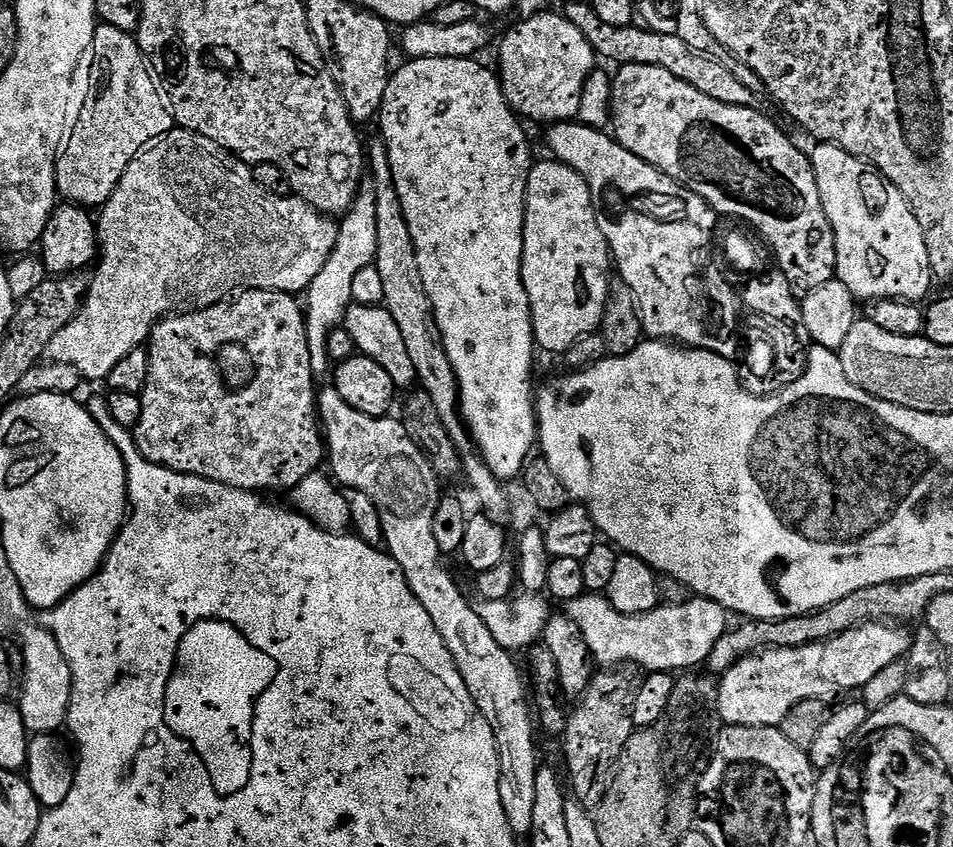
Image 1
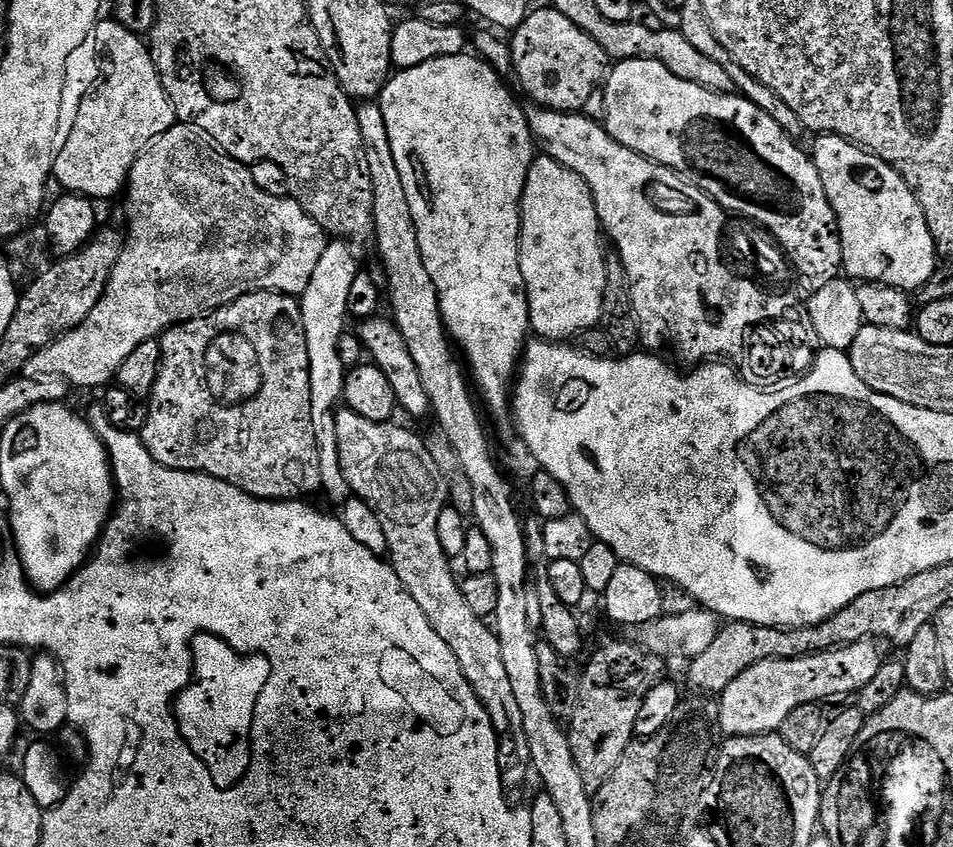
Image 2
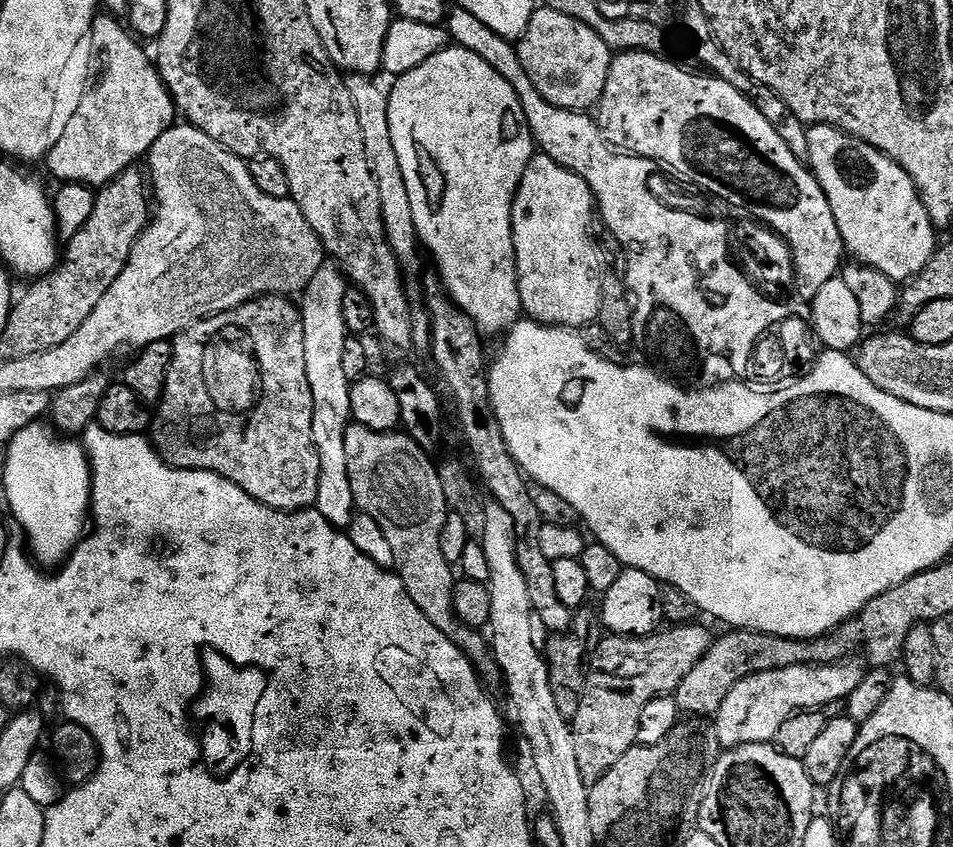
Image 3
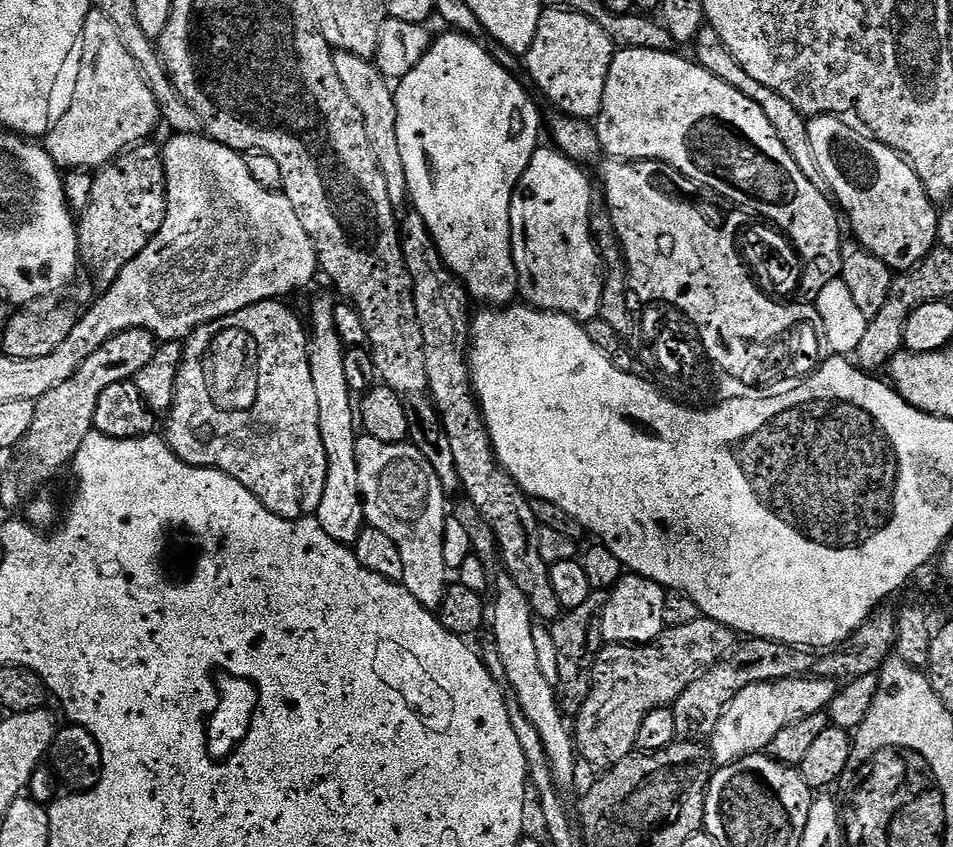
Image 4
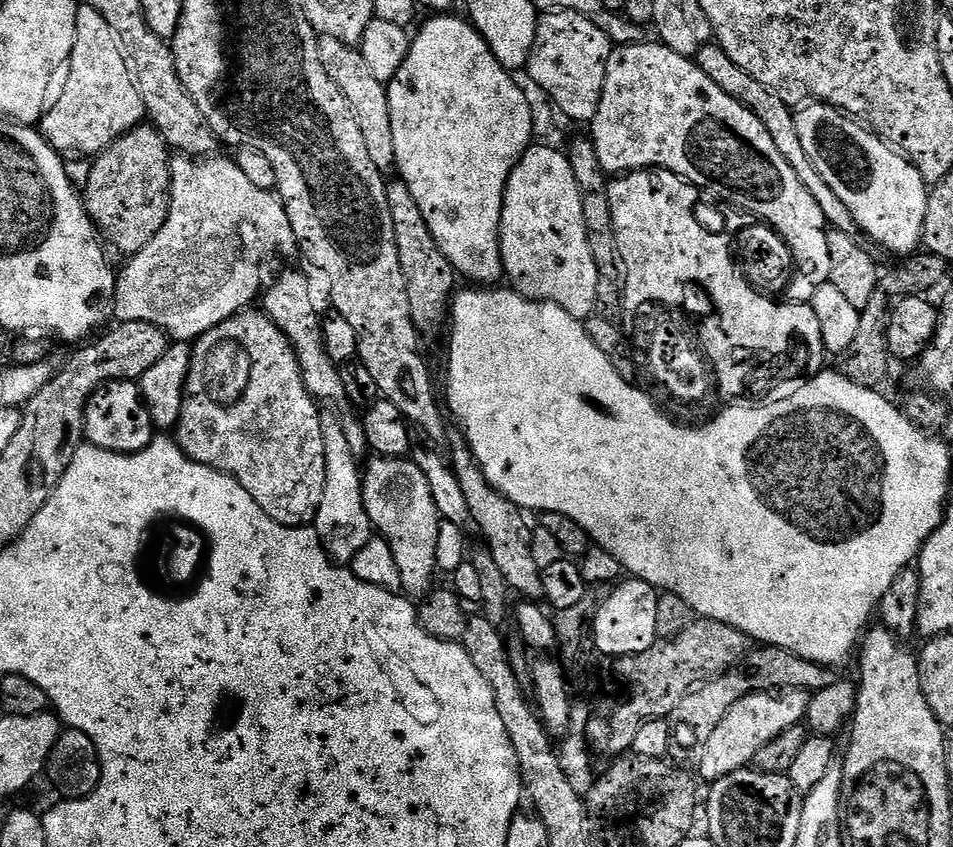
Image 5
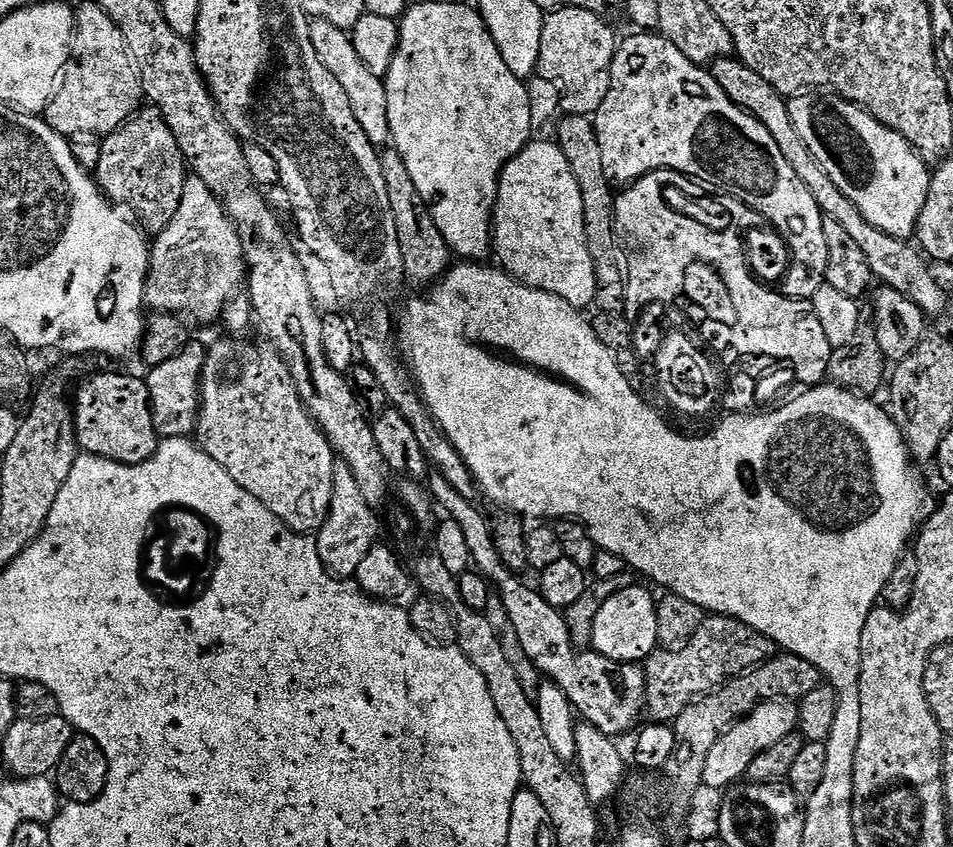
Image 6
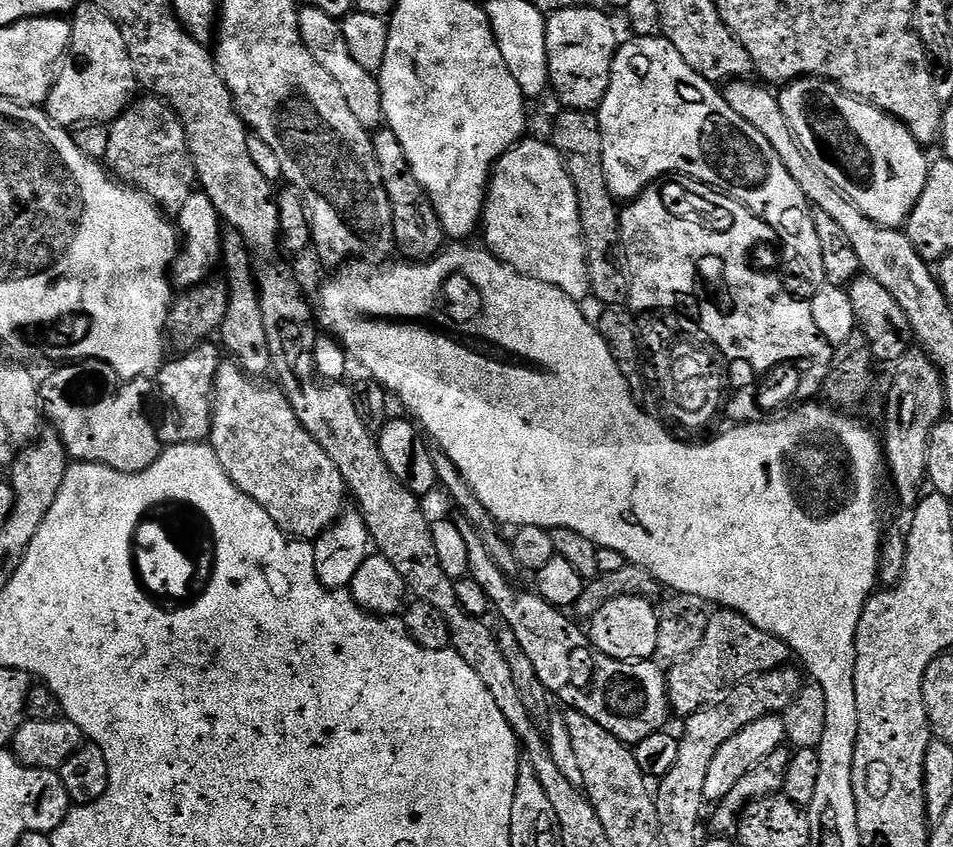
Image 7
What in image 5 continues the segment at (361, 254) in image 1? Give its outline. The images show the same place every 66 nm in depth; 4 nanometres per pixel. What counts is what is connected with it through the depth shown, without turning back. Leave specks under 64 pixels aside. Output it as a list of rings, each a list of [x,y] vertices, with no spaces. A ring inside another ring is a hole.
[[[321,415],[322,438],[326,450],[326,490],[322,490],[322,506],[318,506],[314,527],[329,556],[337,562],[350,562],[374,537],[372,519],[364,501],[364,478],[358,454],[350,446],[342,420]]]

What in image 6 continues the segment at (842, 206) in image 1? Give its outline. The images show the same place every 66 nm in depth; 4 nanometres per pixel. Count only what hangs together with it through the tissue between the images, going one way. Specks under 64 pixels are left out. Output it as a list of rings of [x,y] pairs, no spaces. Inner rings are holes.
[[[797,94],[788,100],[788,109],[790,118],[794,122],[794,130],[798,130],[798,138],[802,138],[806,150],[810,150],[810,154],[814,154],[818,166],[822,166],[822,170],[826,170],[826,174],[830,174],[830,182],[834,182],[834,186],[838,186],[838,190],[842,190],[842,194],[846,194],[846,198],[850,198],[850,202],[854,202],[854,206],[858,206],[858,210],[862,210],[866,222],[870,222],[870,226],[878,226],[878,230],[882,230],[894,238],[908,240],[916,231],[916,223],[922,214],[922,206],[926,206],[926,194],[930,190],[932,172],[929,165],[925,164],[924,159],[916,153],[916,149],[906,142],[906,138],[902,138],[902,134],[898,134],[882,122],[878,122],[866,109],[859,108],[858,105],[843,100],[835,94]]]

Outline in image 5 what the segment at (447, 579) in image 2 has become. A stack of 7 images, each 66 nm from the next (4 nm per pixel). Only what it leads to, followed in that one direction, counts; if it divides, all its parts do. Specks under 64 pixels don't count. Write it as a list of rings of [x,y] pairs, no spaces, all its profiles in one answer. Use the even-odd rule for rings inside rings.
[[[377,454],[371,458],[362,475],[364,501],[372,527],[393,548],[402,574],[403,591],[416,598],[423,597],[433,587],[432,575],[438,572],[438,530],[442,523],[430,482],[415,459]]]

